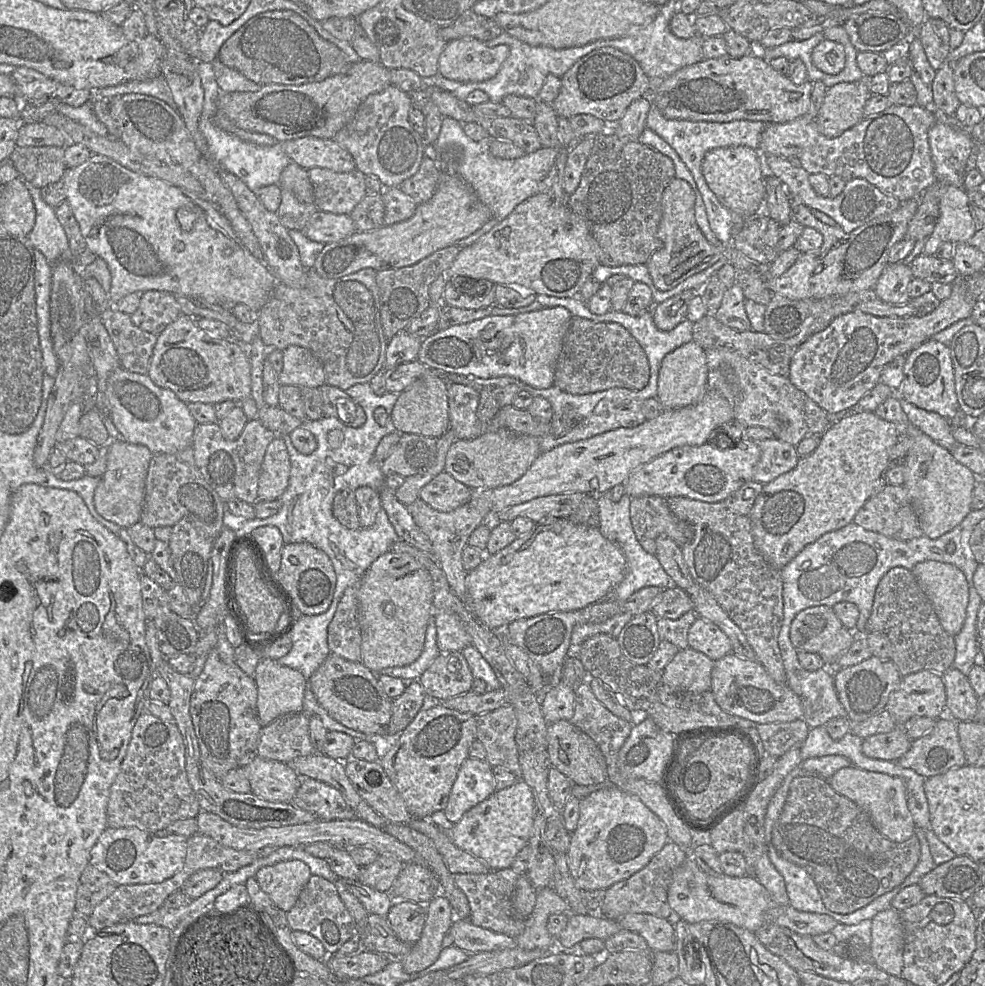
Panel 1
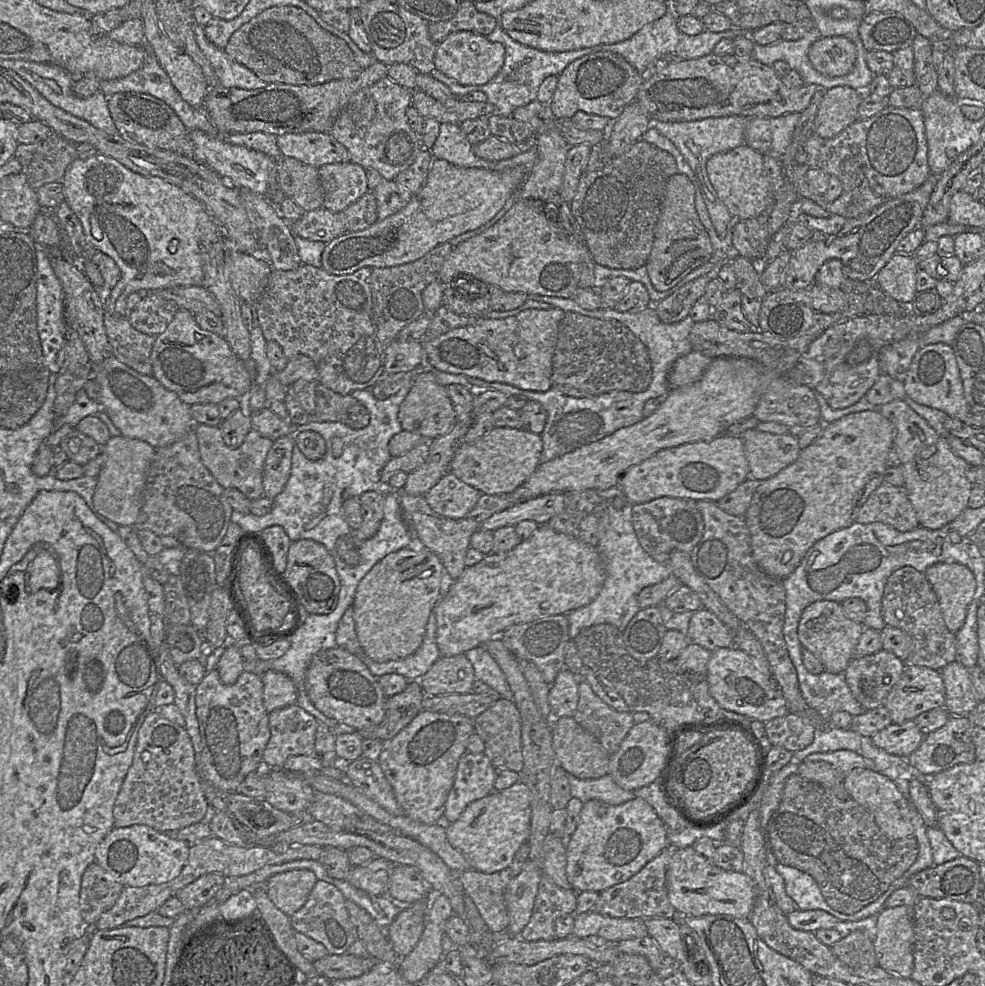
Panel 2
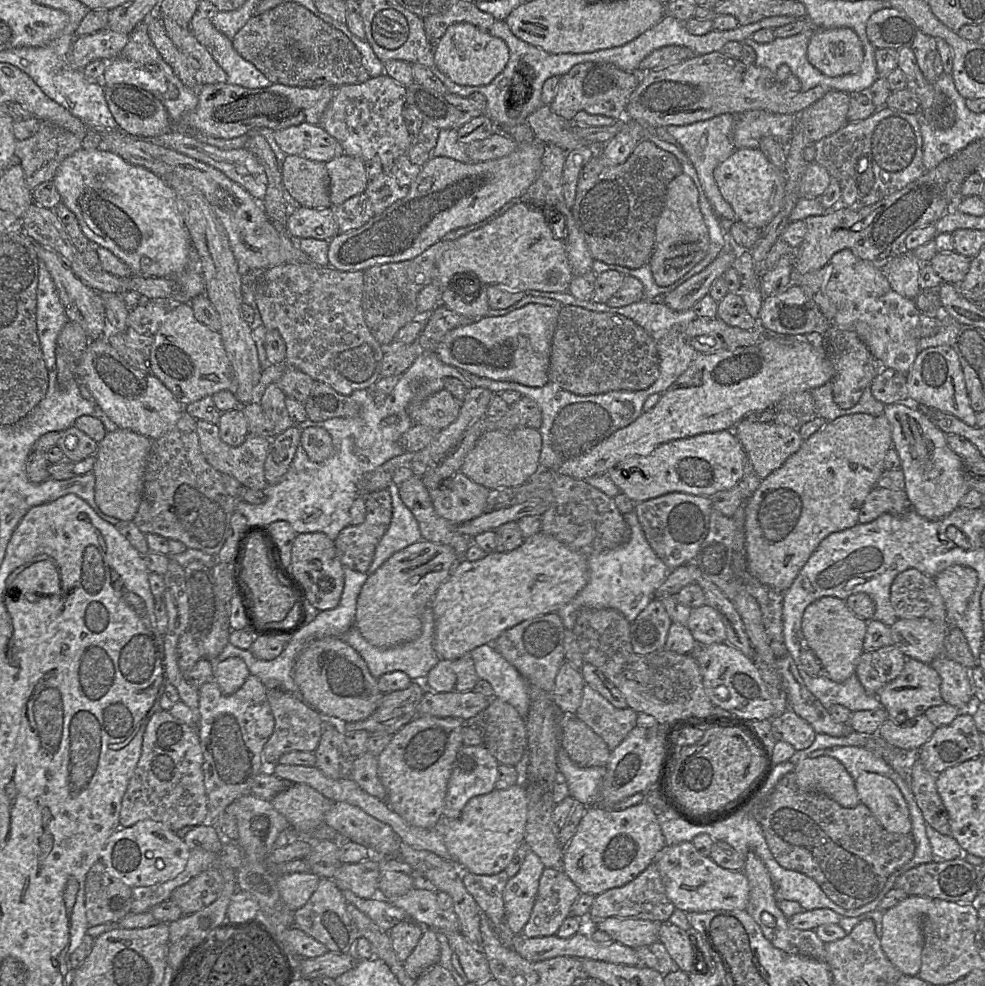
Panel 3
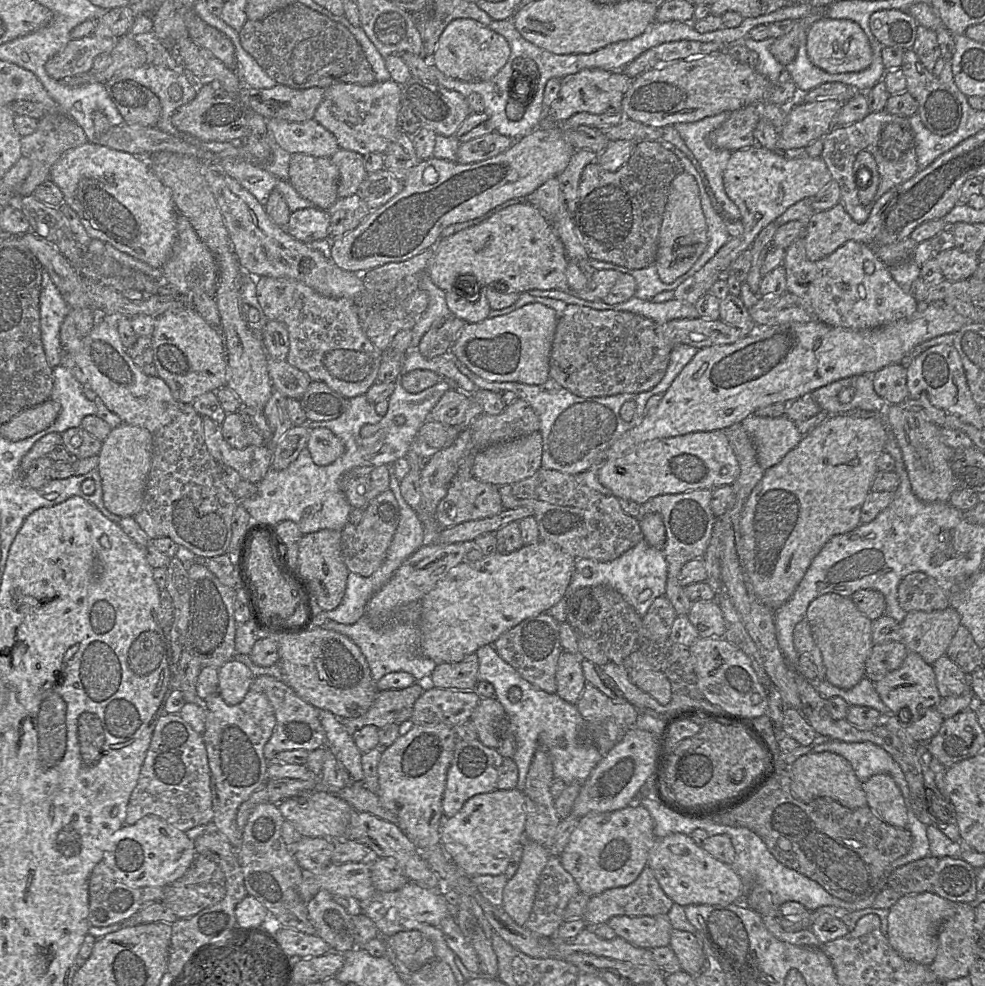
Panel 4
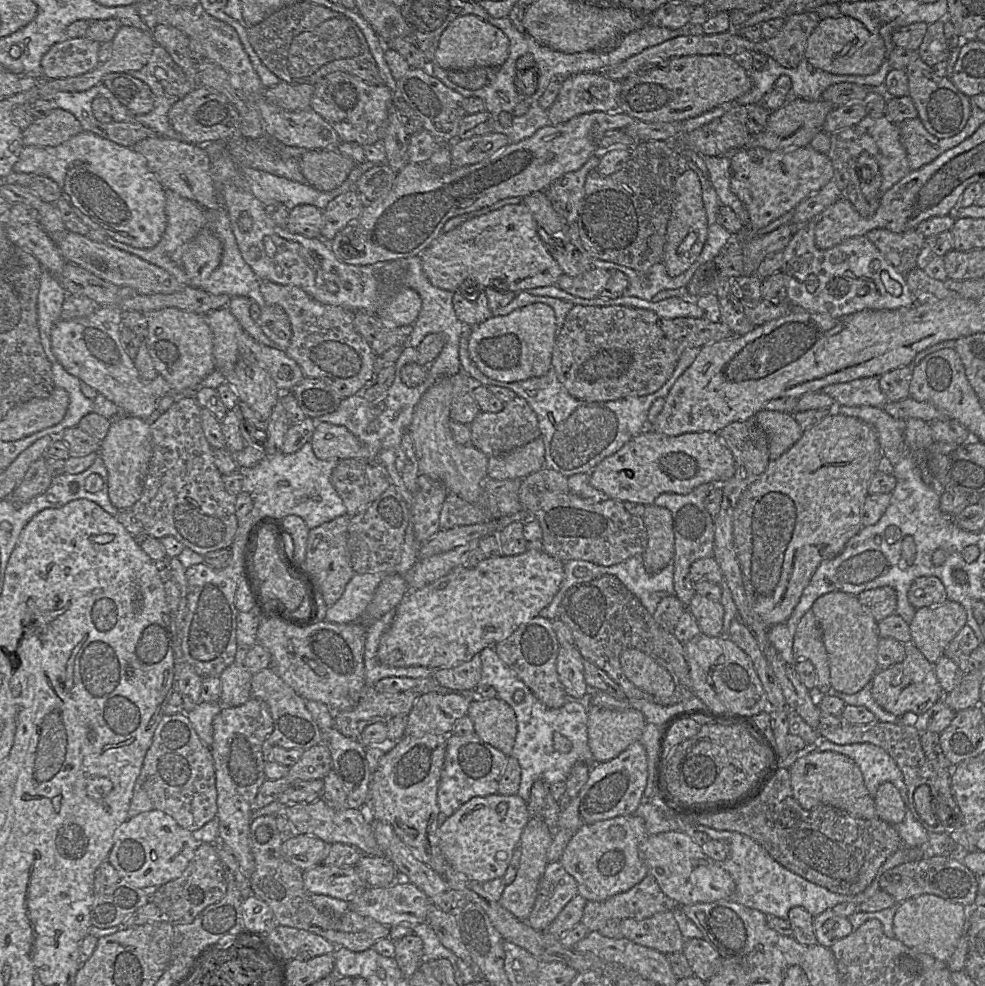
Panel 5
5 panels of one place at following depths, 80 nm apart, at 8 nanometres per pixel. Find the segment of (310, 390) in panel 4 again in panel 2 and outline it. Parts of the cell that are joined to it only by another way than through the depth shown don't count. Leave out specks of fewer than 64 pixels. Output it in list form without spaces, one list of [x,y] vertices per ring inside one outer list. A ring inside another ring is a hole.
[[[322,384],[316,386],[316,410],[311,420],[341,422],[350,428],[361,429],[369,424],[367,409],[350,394],[341,395]]]

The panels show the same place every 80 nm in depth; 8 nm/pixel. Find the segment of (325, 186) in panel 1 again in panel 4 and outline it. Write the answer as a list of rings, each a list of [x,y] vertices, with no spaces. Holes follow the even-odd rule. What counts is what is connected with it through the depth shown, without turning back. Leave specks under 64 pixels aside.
[[[339,148],[330,160],[339,170],[338,198],[356,194],[368,174],[364,166],[364,157],[357,152]]]

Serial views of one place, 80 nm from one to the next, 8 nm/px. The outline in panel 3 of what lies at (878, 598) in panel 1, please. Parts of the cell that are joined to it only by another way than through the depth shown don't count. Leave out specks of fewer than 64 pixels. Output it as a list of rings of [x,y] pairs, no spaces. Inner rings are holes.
[[[916,569],[899,573],[890,588],[890,603],[897,619],[927,618],[946,622],[946,608],[933,578]]]

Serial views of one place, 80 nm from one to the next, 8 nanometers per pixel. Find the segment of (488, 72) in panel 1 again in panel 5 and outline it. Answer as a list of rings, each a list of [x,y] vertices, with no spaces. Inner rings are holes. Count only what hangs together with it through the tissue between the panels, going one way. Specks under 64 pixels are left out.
[[[472,14],[453,20],[443,31],[435,52],[435,64],[444,70],[500,67],[509,56],[509,39],[488,21]]]

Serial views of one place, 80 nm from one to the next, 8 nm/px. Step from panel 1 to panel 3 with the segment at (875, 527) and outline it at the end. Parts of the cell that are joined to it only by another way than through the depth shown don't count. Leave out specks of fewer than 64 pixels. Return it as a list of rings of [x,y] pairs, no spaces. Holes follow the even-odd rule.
[[[874,487],[861,507],[858,523],[866,524],[883,514],[903,515],[911,508],[904,490]]]

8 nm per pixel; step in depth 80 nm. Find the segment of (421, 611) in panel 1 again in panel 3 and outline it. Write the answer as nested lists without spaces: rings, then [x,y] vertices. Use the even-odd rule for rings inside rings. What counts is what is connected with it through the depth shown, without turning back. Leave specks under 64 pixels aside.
[[[421,540],[389,557],[363,584],[357,598],[354,627],[363,638],[377,648],[390,648],[416,639],[422,630],[422,615],[438,588],[459,562],[453,548]]]

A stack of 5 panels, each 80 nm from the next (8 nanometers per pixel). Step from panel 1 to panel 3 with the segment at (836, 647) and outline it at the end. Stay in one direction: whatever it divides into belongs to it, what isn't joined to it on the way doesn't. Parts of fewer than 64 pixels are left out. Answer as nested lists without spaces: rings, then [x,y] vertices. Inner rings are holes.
[[[823,597],[806,607],[801,624],[801,636],[823,667],[823,673],[832,681],[841,683],[855,674],[856,665],[864,652],[863,643],[867,622],[856,616],[846,600]]]

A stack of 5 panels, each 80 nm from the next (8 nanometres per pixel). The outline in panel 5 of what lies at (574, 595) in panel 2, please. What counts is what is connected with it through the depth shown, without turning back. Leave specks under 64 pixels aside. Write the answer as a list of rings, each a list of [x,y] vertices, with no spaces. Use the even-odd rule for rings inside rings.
[[[531,550],[515,556],[497,556],[485,558],[476,567],[466,565],[459,566],[450,571],[447,575],[435,580],[425,587],[417,590],[410,590],[401,602],[395,607],[394,616],[389,628],[380,639],[377,658],[380,663],[391,667],[413,667],[422,666],[434,671],[439,669],[449,669],[469,661],[474,655],[479,654],[488,646],[495,646],[498,642],[507,639],[520,625],[528,622],[532,618],[539,616],[542,609],[547,607],[556,593],[564,577],[563,562],[551,557],[543,550]]]

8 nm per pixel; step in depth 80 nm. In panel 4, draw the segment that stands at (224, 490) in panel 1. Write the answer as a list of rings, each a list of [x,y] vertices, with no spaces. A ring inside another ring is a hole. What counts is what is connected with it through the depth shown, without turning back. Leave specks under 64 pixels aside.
[[[206,416],[202,419],[204,441],[216,462],[235,469],[243,480],[254,484],[260,482],[271,468],[273,454],[270,447],[265,444],[233,448],[224,440],[221,425]]]

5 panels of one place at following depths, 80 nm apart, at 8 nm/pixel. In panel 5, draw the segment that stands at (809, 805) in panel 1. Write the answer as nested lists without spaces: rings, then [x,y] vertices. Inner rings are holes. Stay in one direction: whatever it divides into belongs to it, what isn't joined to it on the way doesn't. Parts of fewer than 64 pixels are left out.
[[[781,767],[763,793],[748,805],[729,812],[686,814],[658,802],[669,811],[715,830],[739,832],[762,845],[771,857],[791,872],[827,890],[856,895],[874,880],[879,868],[901,846],[894,825],[876,817],[854,818],[830,805],[803,809],[794,797],[789,768]]]

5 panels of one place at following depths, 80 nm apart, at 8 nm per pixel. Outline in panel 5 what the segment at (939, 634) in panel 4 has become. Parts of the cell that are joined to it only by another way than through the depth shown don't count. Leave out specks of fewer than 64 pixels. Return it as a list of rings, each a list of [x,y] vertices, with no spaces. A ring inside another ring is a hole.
[[[953,601],[922,607],[916,610],[909,623],[911,643],[932,664],[944,655],[944,651],[959,630],[966,625],[964,607]]]

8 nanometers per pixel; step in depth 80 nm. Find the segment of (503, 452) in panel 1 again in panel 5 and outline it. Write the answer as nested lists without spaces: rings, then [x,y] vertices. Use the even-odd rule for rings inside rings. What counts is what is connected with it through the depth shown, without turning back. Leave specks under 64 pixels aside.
[[[541,437],[507,453],[489,457],[487,477],[494,480],[523,479],[545,467]]]

